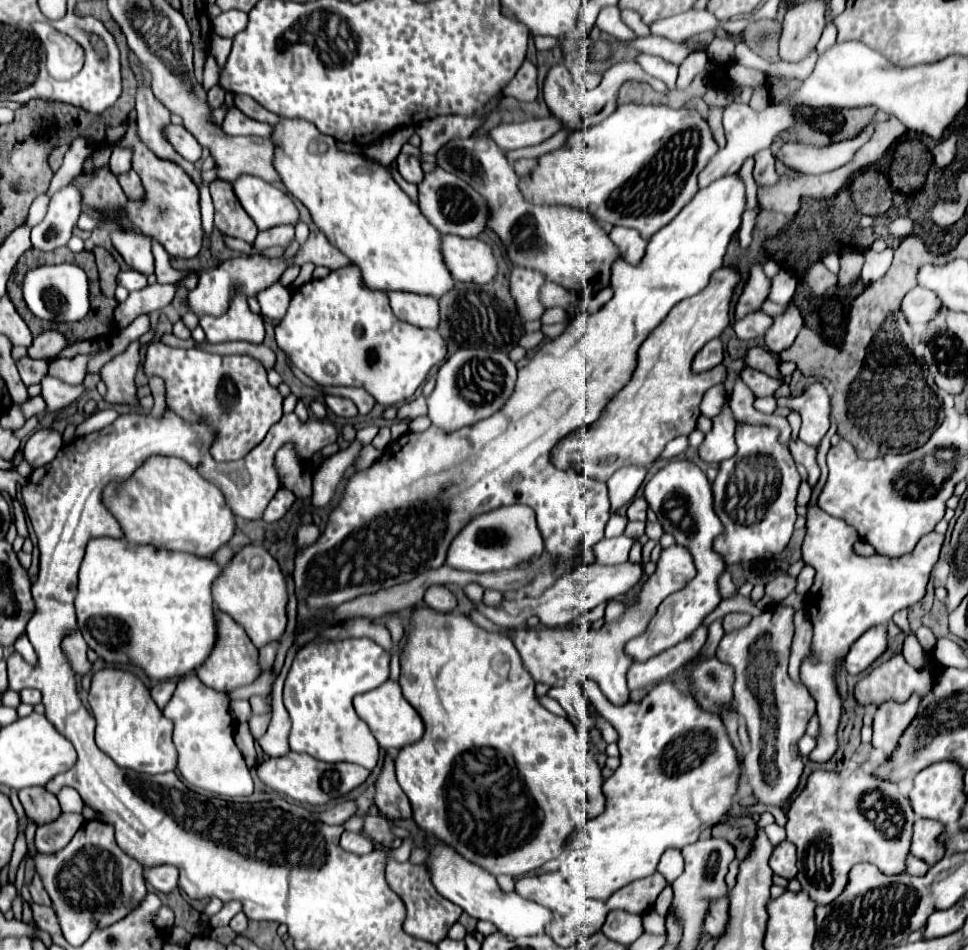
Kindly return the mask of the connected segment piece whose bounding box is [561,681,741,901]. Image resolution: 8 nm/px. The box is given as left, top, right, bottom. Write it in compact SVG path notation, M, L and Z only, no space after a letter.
M585 681L583 692L593 703L595 711L617 729L621 765L603 783L603 793L607 797L605 811L595 819L589 819L583 829L571 837L567 845L569 853L561 863L561 871L571 883L579 881L579 887L583 887L589 897L605 901L627 883L653 875L665 849L683 849L683 845L697 841L699 833L705 827L719 823L725 813L737 805L741 759L731 745L727 729L719 715L701 709L693 697L677 693L669 681L651 689L641 701L625 705L613 705L607 701L607 697L601 693L601 689L597 689L597 683L593 681Z

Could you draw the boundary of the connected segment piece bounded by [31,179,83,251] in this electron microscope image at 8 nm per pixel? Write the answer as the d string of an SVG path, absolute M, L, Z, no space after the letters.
M69 181L67 187L59 189L49 203L45 219L33 227L31 243L39 251L53 251L67 245L71 231L81 215L81 189L77 181Z

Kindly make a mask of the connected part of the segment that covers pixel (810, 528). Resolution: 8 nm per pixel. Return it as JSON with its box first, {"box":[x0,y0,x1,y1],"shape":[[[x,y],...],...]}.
{"box":[801,507,943,761],"shape":[[[807,507],[807,535],[805,541],[801,545],[803,551],[803,561],[815,567],[815,583],[809,591],[809,595],[805,597],[805,609],[809,611],[811,623],[813,623],[813,641],[811,641],[811,655],[803,659],[801,663],[801,681],[807,685],[807,689],[811,691],[811,695],[817,701],[817,715],[821,721],[821,735],[817,737],[817,749],[811,751],[809,759],[811,761],[829,761],[837,749],[837,739],[835,739],[835,731],[839,725],[839,715],[841,715],[841,695],[837,689],[837,669],[841,667],[841,663],[847,657],[849,647],[869,629],[875,625],[887,625],[887,621],[893,617],[893,613],[897,613],[899,609],[907,609],[911,605],[915,605],[919,599],[923,599],[927,583],[929,583],[929,575],[933,565],[939,559],[939,551],[943,545],[943,535],[939,533],[927,533],[925,537],[921,537],[921,541],[917,543],[917,547],[901,557],[883,557],[883,555],[871,555],[871,557],[863,557],[857,555],[853,551],[853,543],[855,543],[855,529],[849,527],[845,521],[829,517],[825,511],[821,511],[819,507]]]}

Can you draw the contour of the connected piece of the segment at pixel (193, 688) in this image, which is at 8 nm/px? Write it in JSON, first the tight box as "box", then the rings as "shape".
{"box":[163,673,253,795],"shape":[[[187,673],[165,705],[163,715],[173,719],[173,743],[179,753],[177,769],[187,783],[219,795],[251,795],[253,779],[249,767],[233,741],[233,719],[229,715],[229,693],[205,687],[195,673]]]}

